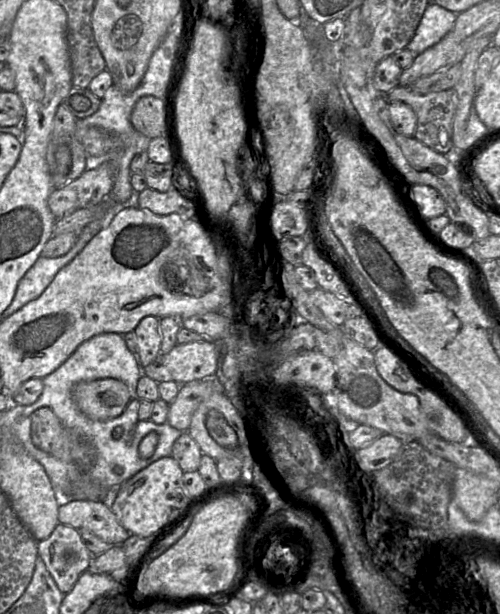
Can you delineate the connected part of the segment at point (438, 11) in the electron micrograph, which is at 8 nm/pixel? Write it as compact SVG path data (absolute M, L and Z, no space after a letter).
M430 1L406 49L418 55L437 44L452 29L457 14Z

